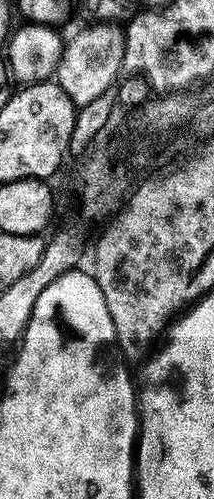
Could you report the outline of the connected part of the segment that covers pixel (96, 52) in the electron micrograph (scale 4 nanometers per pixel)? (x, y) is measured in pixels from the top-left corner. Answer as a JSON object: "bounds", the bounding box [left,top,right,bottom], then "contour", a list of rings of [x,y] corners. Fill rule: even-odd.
{"bounds":[55,24,126,107],"contour":[[[94,24],[80,31],[63,47],[62,60],[55,74],[59,86],[64,88],[75,107],[84,107],[90,102],[105,97],[108,88],[117,83],[121,75],[123,52],[126,50],[125,33],[112,24]]]}

